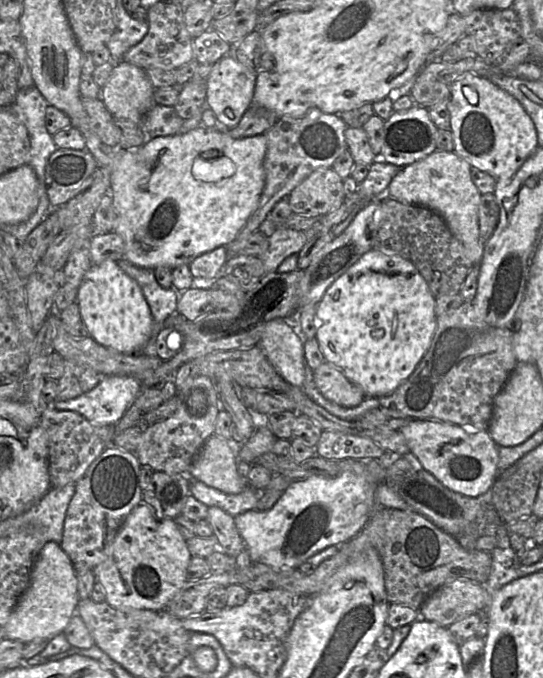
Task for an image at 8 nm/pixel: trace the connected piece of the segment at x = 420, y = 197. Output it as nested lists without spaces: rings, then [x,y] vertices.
[[[435,150],[424,159],[403,167],[390,182],[386,194],[402,203],[424,206],[437,212],[464,246],[474,266],[480,265],[484,244],[480,239],[478,225],[482,194],[472,181],[471,167],[455,152]]]

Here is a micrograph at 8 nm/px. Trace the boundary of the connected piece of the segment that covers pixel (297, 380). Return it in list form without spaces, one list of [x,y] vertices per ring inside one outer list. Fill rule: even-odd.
[[[284,318],[266,323],[258,346],[288,384],[302,388],[305,379],[303,343]]]

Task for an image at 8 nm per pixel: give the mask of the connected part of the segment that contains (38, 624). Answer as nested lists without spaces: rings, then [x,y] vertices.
[[[48,541],[36,556],[29,584],[3,626],[5,637],[24,644],[36,639],[50,640],[63,632],[77,611],[78,602],[77,578],[73,563],[58,543]]]

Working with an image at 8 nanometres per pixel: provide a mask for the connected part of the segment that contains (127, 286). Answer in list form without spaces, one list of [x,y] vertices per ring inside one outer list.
[[[106,259],[94,264],[78,288],[76,302],[89,336],[107,348],[123,354],[139,354],[154,335],[149,305],[139,285],[122,271],[117,261]]]

